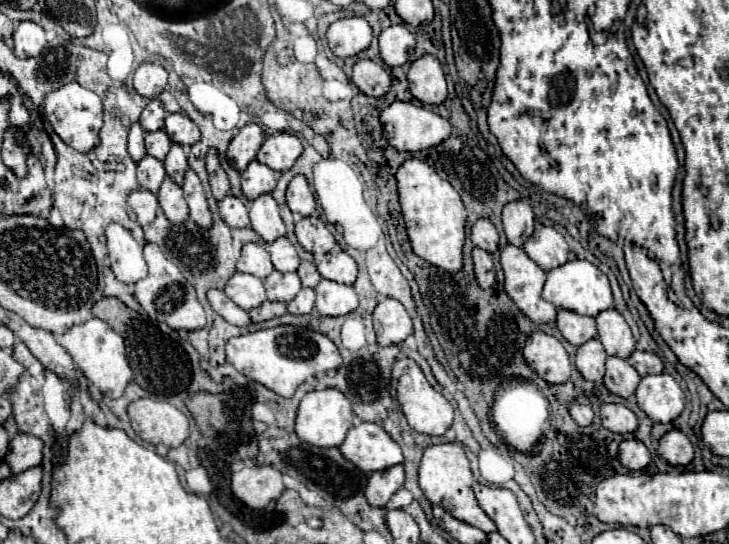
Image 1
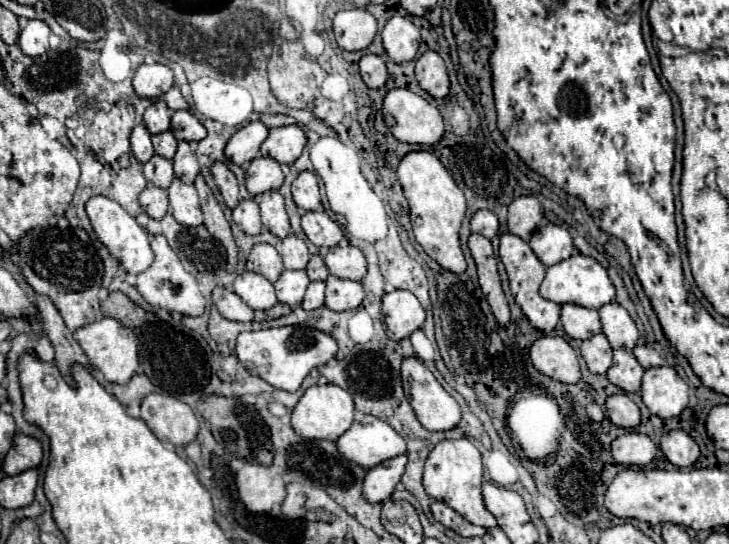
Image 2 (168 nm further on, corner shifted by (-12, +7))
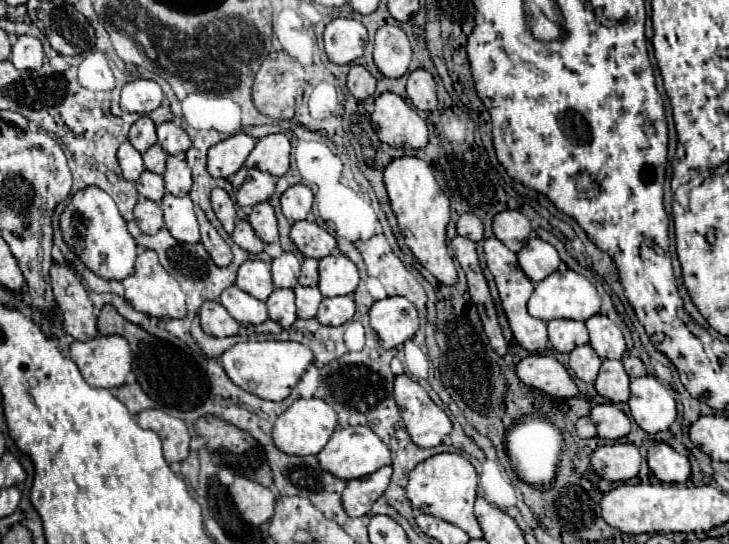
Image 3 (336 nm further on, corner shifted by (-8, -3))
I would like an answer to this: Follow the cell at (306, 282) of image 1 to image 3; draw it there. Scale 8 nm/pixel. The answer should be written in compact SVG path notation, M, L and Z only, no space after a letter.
M306 258L302 262L302 274L298 280L302 286L316 286L318 284L318 260Z

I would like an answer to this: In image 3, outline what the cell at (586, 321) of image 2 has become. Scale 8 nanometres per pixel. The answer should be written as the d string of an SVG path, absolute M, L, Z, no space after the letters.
M550 320L548 322L548 342L556 352L572 352L576 346L588 342L588 330L584 322L576 320Z

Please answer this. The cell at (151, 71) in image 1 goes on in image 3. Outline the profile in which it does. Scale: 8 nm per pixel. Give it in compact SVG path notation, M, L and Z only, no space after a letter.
M136 78L128 84L124 84L120 92L120 108L124 112L136 112L136 114L150 114L156 110L162 102L164 94L160 86L154 80Z

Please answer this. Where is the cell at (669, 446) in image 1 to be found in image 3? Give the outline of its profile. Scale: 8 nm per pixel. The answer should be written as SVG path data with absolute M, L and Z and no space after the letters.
M652 444L648 448L648 468L660 482L686 482L690 478L690 462L668 444Z

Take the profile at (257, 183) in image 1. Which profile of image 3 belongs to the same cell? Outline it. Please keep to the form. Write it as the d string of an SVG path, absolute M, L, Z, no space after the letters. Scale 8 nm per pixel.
M240 168L230 182L236 194L236 202L242 208L268 200L274 194L276 184L276 180L268 172L262 172L258 168Z

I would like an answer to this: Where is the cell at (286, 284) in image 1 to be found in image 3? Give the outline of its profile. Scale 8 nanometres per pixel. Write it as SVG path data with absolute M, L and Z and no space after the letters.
M276 288L268 300L268 316L270 320L278 322L282 328L290 328L296 320L296 306L294 306L294 292L288 288Z

